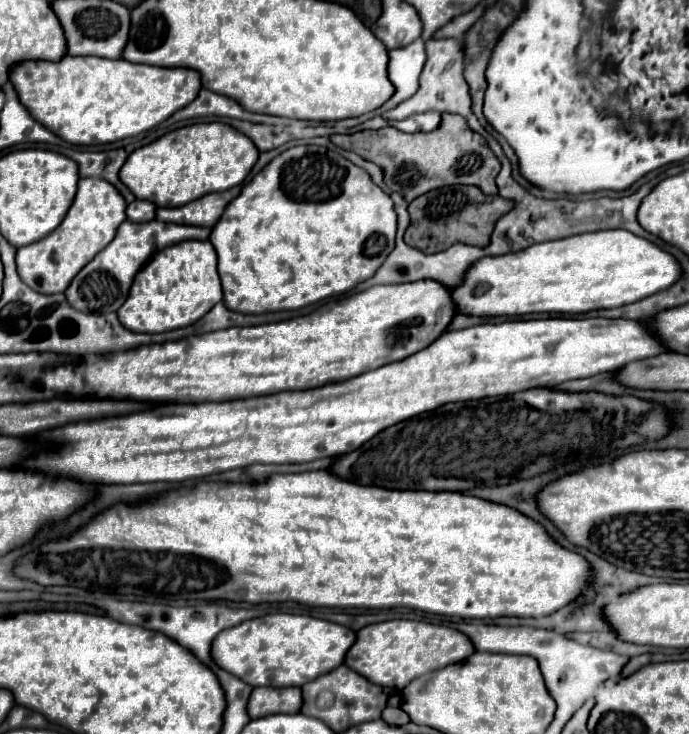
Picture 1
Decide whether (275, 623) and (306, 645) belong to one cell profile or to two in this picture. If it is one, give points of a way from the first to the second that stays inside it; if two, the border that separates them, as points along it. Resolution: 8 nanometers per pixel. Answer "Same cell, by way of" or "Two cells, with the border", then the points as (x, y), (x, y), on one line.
Same cell, by way of (297, 629), (297, 638)

